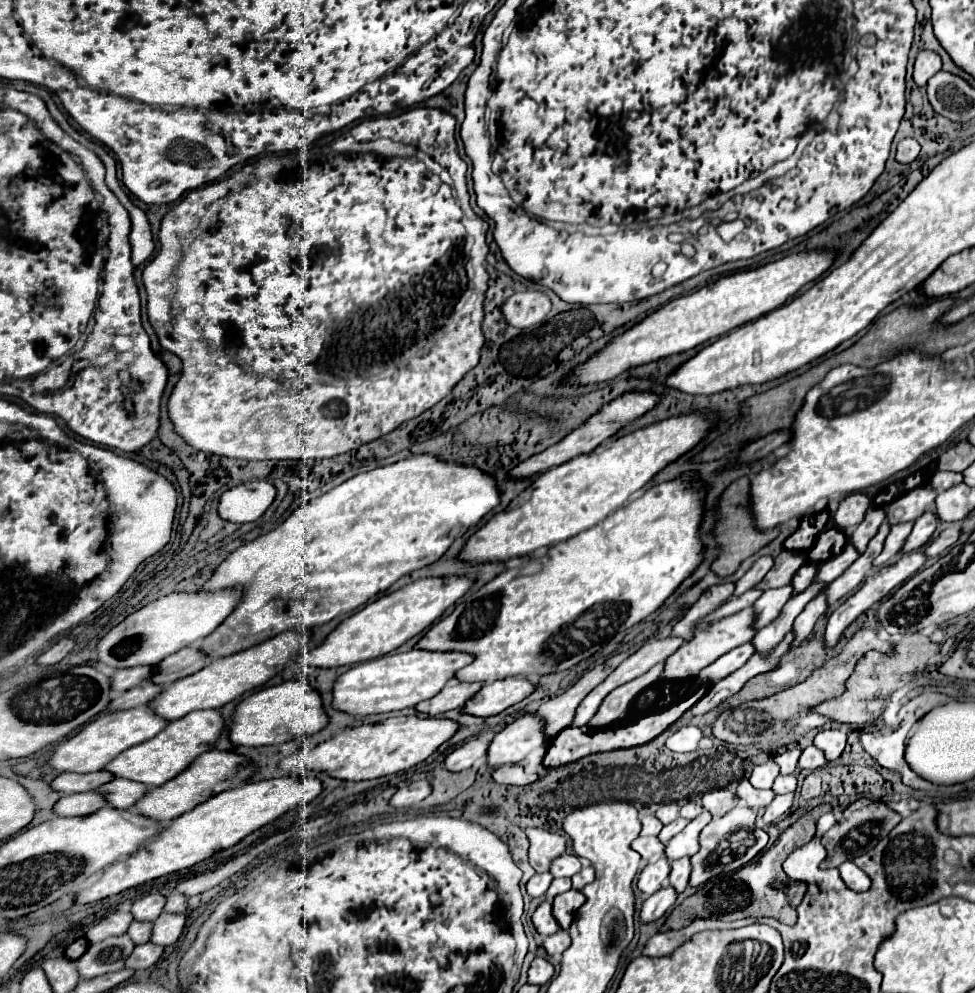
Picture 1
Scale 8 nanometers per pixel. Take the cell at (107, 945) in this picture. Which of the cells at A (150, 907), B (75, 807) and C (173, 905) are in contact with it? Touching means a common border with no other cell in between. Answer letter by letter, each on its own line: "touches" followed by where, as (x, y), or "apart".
A: apart
B: apart
C: apart

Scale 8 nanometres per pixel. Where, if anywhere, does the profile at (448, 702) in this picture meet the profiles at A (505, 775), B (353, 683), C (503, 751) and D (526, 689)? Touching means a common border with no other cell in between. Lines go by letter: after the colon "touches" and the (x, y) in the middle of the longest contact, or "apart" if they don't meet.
A: apart
B: touches (436, 693)
C: apart
D: touches (473, 695)

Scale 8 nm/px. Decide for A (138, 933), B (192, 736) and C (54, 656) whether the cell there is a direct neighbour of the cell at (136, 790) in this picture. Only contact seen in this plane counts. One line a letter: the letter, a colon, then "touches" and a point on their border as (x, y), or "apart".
A: apart
B: touches (134, 780)
C: apart

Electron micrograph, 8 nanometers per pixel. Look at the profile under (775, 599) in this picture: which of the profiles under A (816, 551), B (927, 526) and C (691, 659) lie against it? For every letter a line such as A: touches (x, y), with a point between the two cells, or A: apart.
A: apart
B: apart
C: touches (753, 619)

